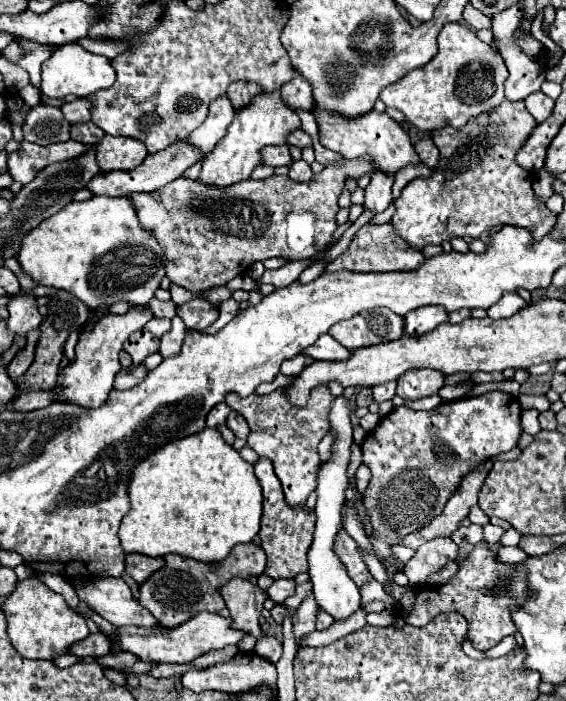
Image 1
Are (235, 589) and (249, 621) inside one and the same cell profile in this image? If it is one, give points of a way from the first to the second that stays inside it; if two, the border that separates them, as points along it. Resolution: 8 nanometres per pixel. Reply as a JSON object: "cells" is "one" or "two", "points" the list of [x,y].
{"cells":"one","points":[[241,606]]}

